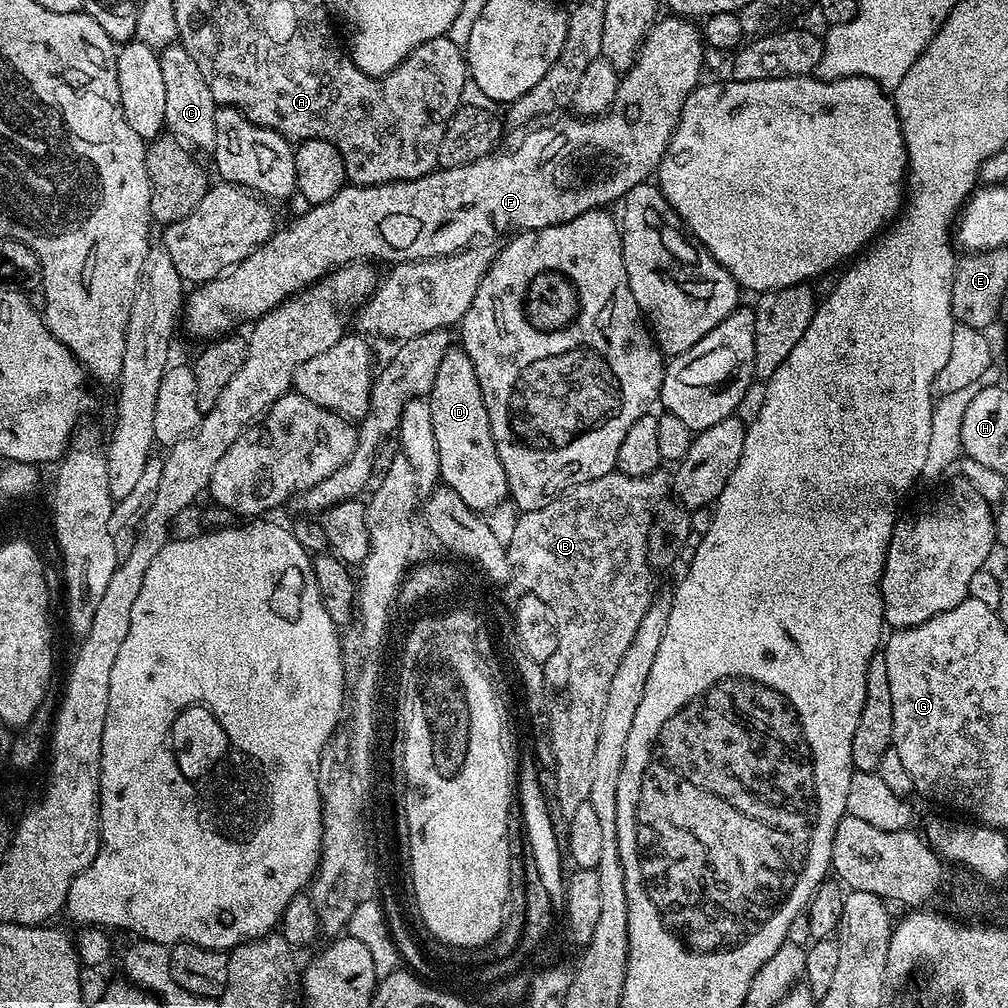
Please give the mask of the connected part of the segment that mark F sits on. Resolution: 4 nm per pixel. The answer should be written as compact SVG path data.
M684 18L668 19L672 20L661 19L659 22L653 24L652 29L650 29L650 31L648 32L648 37L646 37L644 40L644 45L640 48L640 54L636 57L635 64L633 64L627 72L623 73L620 85L618 86L618 90L616 91L616 97L614 98L614 102L612 103L611 108L609 108L603 116L593 116L591 118L571 118L572 120L558 120L562 118L553 119L553 124L544 124L541 126L541 128L533 127L531 130L525 131L523 133L523 135L525 136L522 137L521 140L518 141L517 144L509 150L509 152L500 152L501 150L496 150L487 156L483 156L481 160L475 160L474 162L470 162L466 166L458 166L457 168L440 168L439 170L435 172L430 172L428 173L428 175L423 176L422 178L418 178L417 180L400 180L397 184L345 186L340 193L338 193L334 198L330 198L329 200L327 200L325 204L318 204L309 207L307 209L309 212L306 213L305 216L300 216L297 218L297 220L290 221L289 224L285 226L285 228L284 225L277 227L276 231L272 233L271 238L266 241L266 243L260 244L257 248L254 249L253 252L250 253L250 255L246 257L246 259L238 262L236 265L234 265L234 267L228 269L227 272L221 272L220 275L214 277L212 280L206 280L202 284L195 285L195 287L193 287L191 291L187 293L186 299L182 304L183 331L185 328L185 330L188 331L190 335L197 336L197 338L200 339L200 342L207 341L209 338L219 338L233 331L232 323L234 323L235 320L244 319L248 320L247 322L255 322L259 320L261 316L264 316L266 313L271 312L272 309L278 307L279 304L284 303L285 300L303 292L305 288L315 284L316 281L320 280L324 276L327 276L329 272L345 264L354 264L357 262L377 262L376 260L392 260L388 262L407 262L409 260L437 260L440 256L453 256L454 253L462 251L463 248L469 247L477 243L477 241L479 241L481 238L488 238L484 236L492 236L495 234L495 232L504 232L507 230L507 228L516 228L512 230L531 230L533 228L545 228L546 226L554 226L555 224L561 224L562 222L566 222L567 220L573 220L574 218L578 218L582 214L586 214L587 212L589 212L590 210L594 210L595 208L603 209L605 206L612 206L608 204L614 203L615 200L616 203L623 201L624 195L628 193L630 189L632 189L634 186L638 186L639 184L645 183L645 181L647 181L649 177L651 177L648 175L650 175L651 172L653 175L653 173L655 173L657 169L659 169L660 163L662 162L662 158L664 157L664 155L666 154L666 150L668 149L668 144L672 141L672 135L674 134L674 130L676 129L676 127L678 126L678 122L680 121L680 115L682 114L682 110L684 109L684 103L686 102L686 98L691 94L691 92L694 91L695 88L697 88L697 86L701 83L702 80L702 77L700 77L700 71L702 71L704 68L704 52L706 53L706 45L702 39L701 33L698 31L697 25L695 28L695 26L692 25L695 23L689 22L687 19Z

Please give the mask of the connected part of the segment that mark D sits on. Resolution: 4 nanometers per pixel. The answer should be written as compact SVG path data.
M449 347L438 365L438 378L434 378L432 394L427 401L433 419L441 481L453 488L458 498L475 512L484 514L505 503L509 499L506 470L498 458L478 374L474 374L474 366L463 347Z

